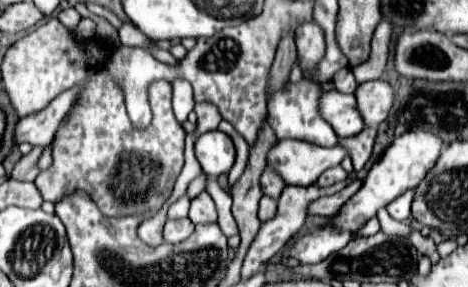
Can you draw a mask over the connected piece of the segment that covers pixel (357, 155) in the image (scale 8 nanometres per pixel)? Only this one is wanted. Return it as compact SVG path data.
M364 128L358 136L352 136L350 140L340 140L344 148L350 148L350 158L356 172L360 172L364 164L370 160L374 138L376 138L376 128Z

